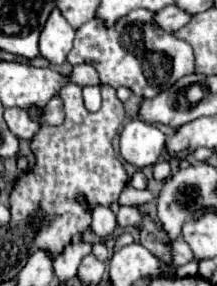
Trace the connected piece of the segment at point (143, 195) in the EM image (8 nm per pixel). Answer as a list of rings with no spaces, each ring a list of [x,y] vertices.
[[[129,183],[125,185],[125,189],[121,191],[121,197],[119,197],[119,205],[143,205],[147,201],[153,199],[153,193],[149,189],[143,189],[143,191],[137,191],[133,189]]]

